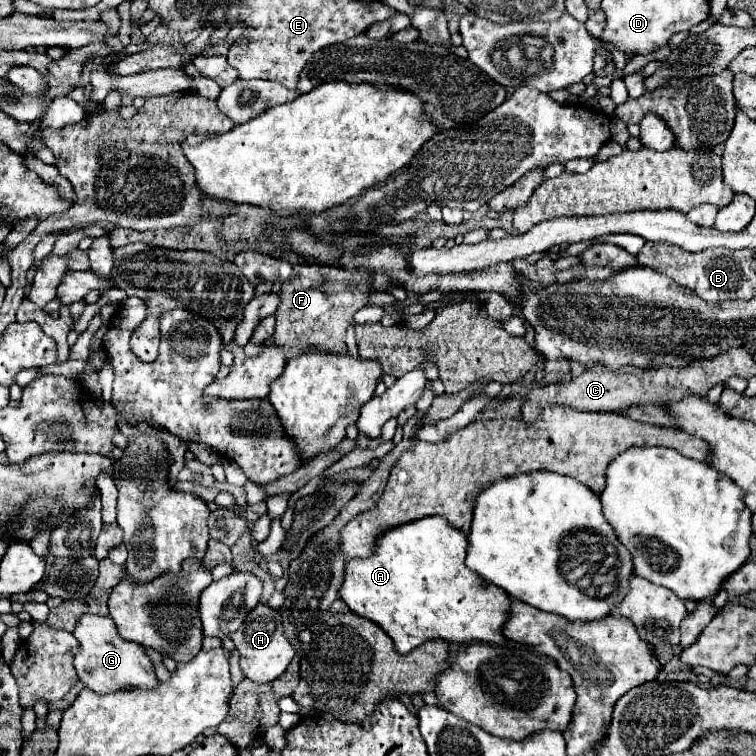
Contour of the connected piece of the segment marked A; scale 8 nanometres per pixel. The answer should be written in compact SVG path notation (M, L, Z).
M439 515L403 523L381 533L367 559L347 561L339 597L353 613L385 629L403 655L433 637L455 643L501 643L509 595L467 569L465 549L465 533Z

